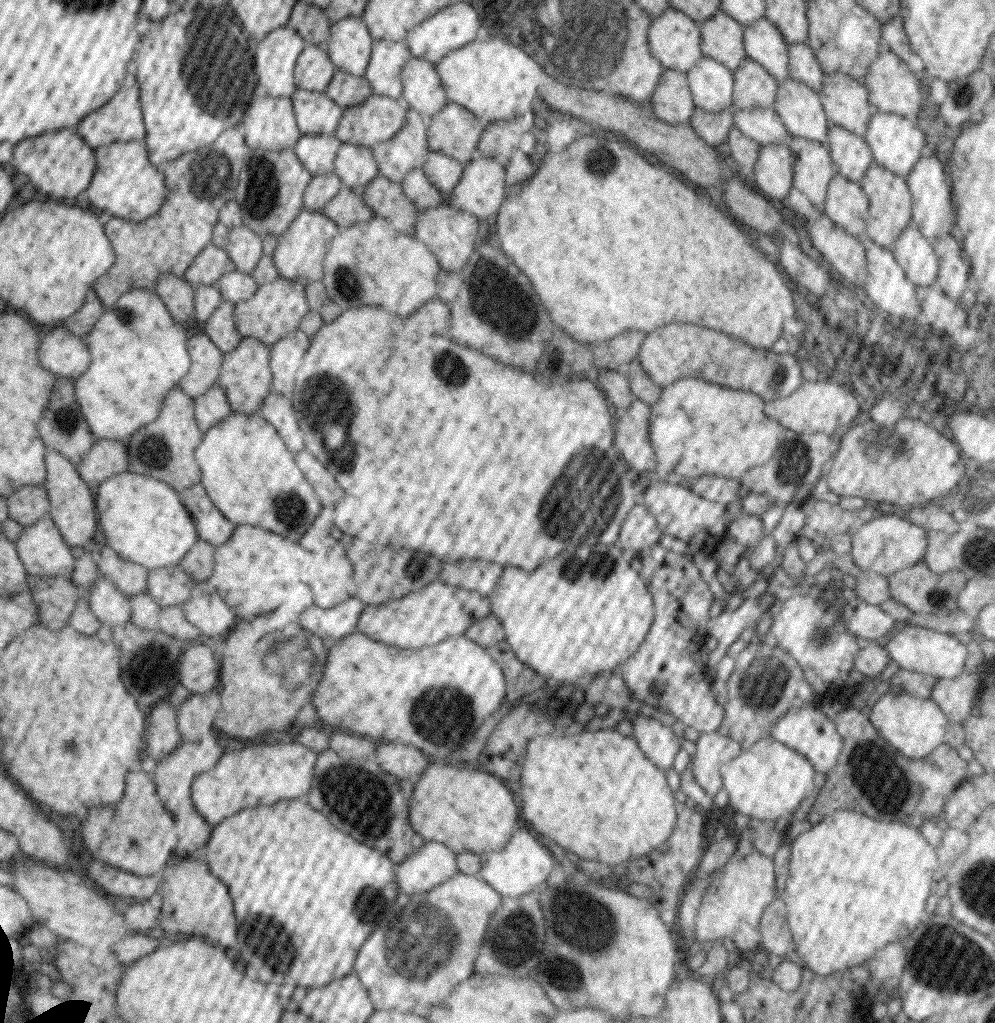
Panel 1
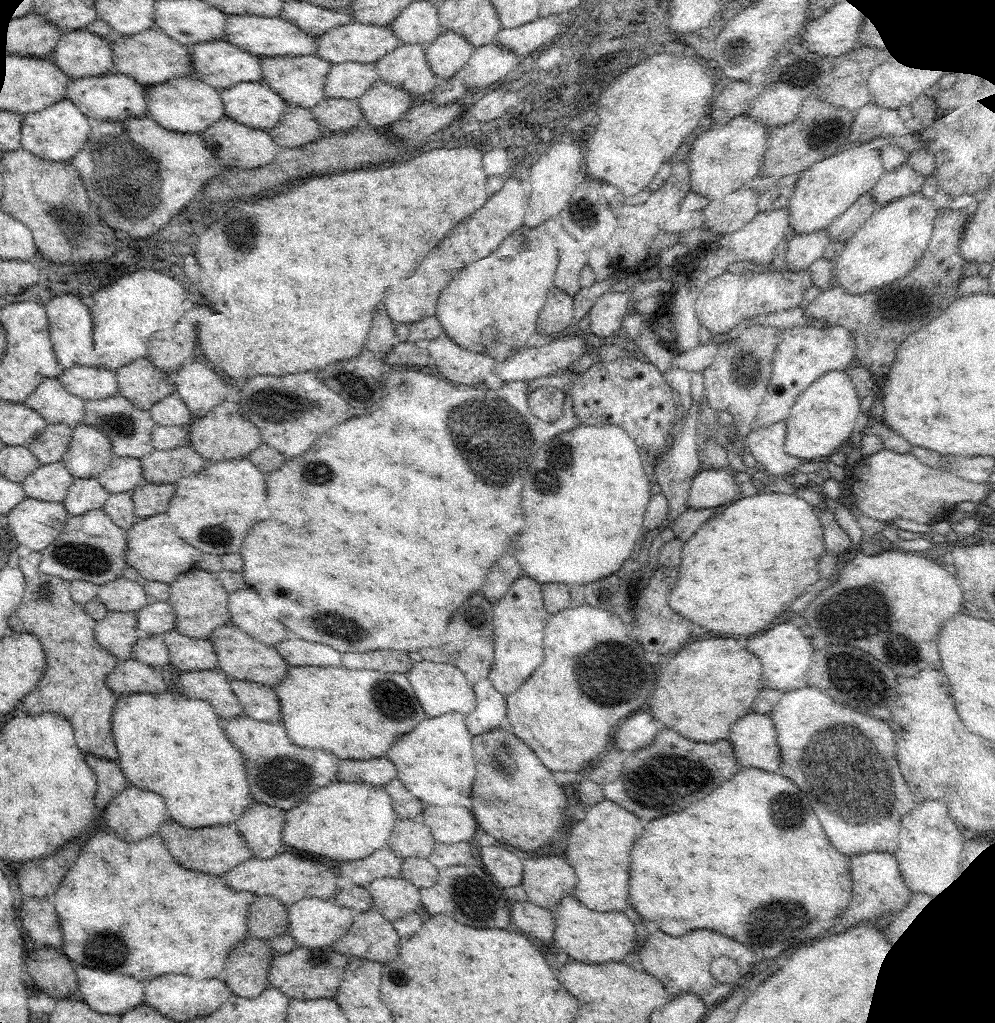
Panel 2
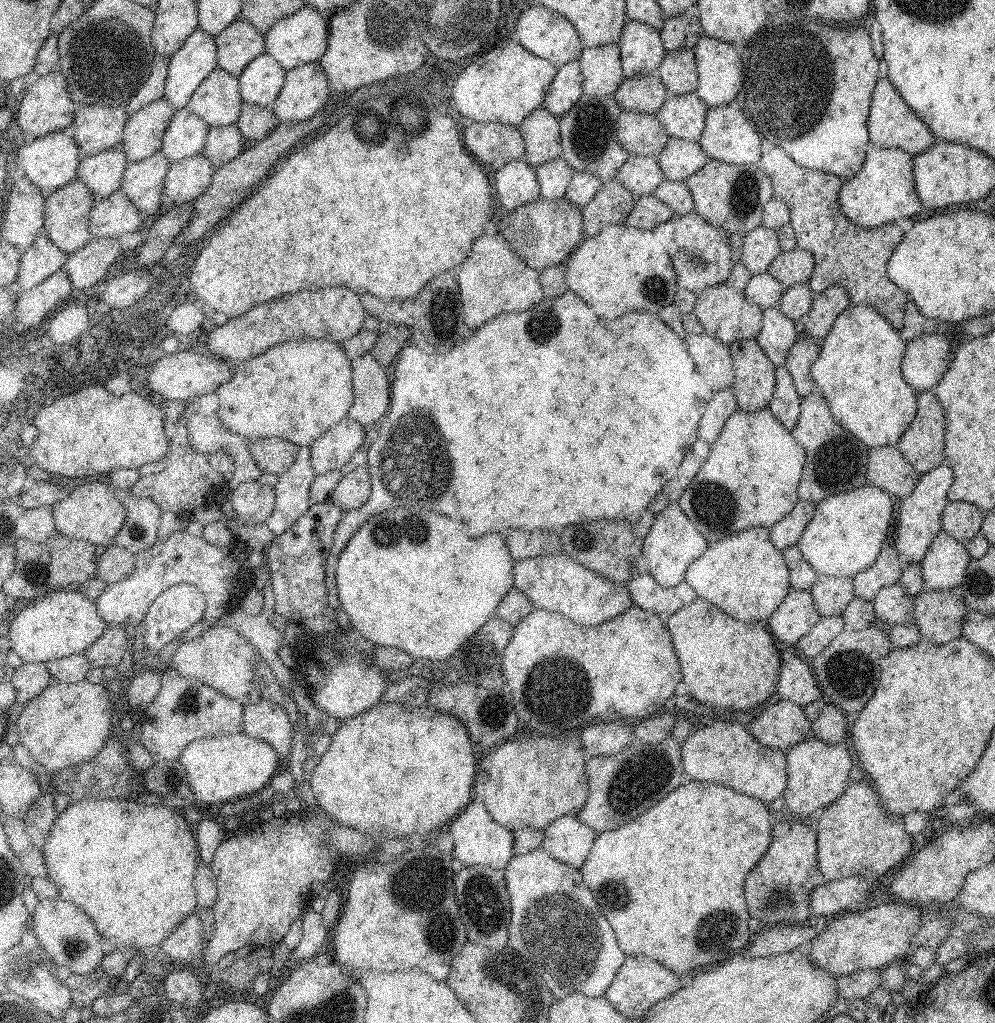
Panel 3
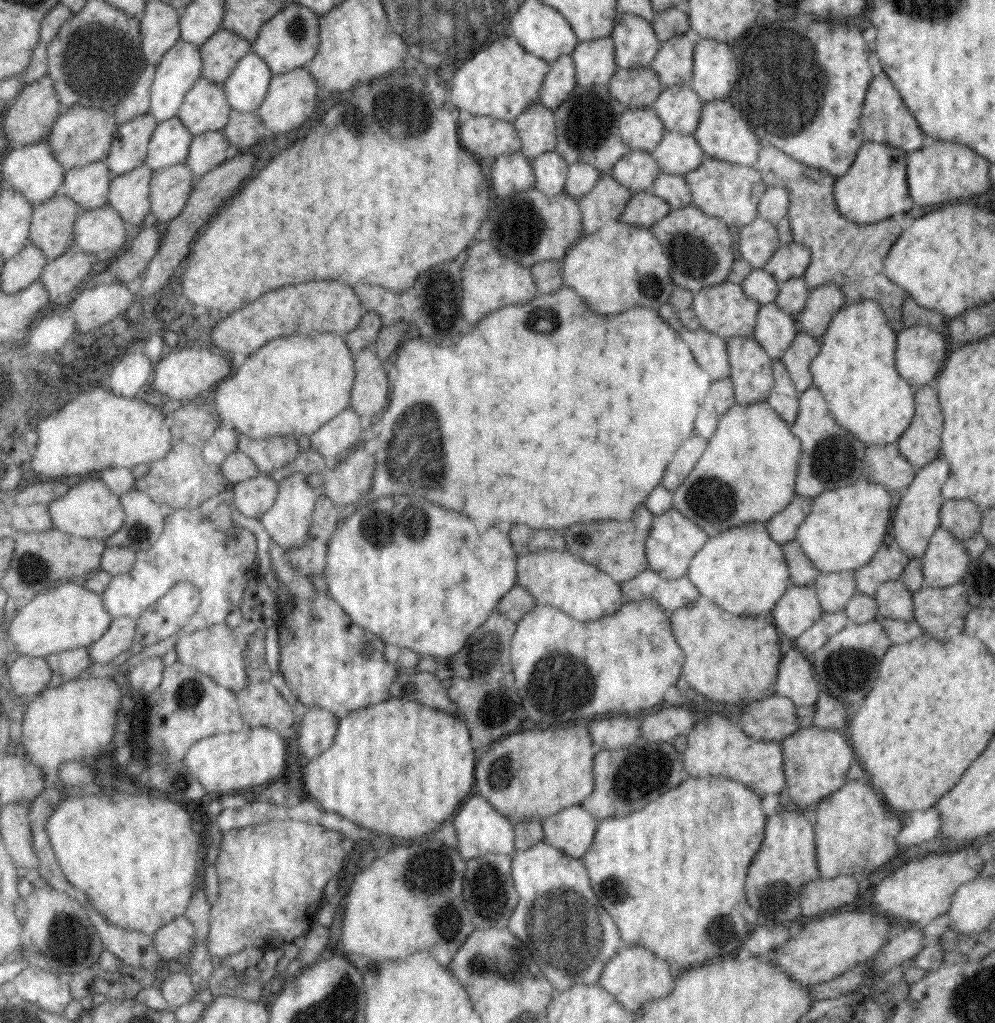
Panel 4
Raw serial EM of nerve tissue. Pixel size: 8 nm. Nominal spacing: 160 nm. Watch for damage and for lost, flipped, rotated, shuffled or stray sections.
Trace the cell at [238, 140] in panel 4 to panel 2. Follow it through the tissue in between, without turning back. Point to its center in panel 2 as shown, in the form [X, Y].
[298, 130]

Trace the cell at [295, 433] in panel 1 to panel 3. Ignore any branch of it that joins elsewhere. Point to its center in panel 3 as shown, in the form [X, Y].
[723, 404]

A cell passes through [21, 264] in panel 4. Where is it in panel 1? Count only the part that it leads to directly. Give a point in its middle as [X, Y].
[914, 257]

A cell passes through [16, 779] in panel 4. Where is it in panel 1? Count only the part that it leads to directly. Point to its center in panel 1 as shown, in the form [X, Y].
[960, 807]

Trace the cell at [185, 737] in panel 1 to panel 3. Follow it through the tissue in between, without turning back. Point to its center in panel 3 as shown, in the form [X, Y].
[784, 725]

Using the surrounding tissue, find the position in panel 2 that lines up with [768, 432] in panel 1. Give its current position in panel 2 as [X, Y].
[554, 231]

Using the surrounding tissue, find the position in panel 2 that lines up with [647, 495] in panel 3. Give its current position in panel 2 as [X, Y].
[408, 640]

